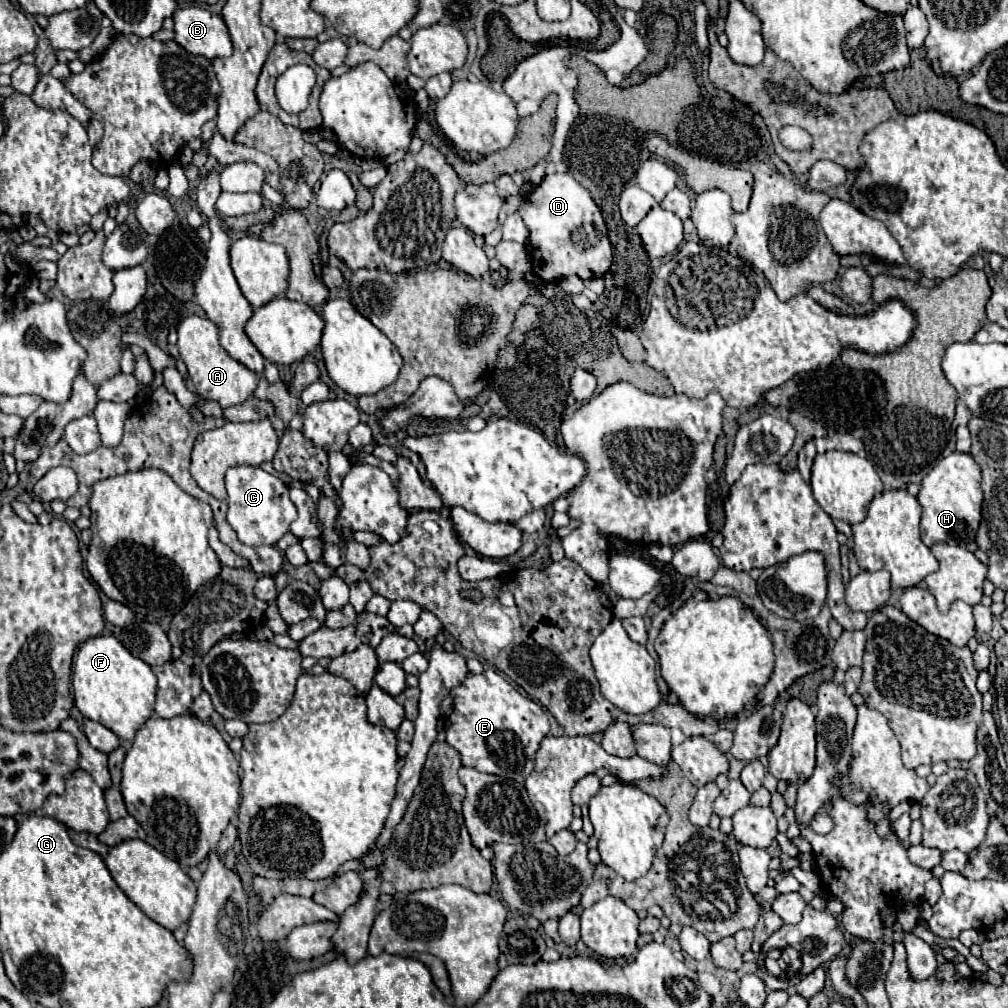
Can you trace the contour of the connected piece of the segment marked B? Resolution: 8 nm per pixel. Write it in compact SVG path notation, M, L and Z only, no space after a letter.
M184 7L174 13L174 41L192 55L202 55L208 59L232 55L232 41L222 15L210 13L204 7Z

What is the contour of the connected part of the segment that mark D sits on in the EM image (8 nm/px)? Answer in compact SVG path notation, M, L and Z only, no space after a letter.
M552 173L542 179L542 183L524 199L524 203L518 209L520 217L524 219L526 227L530 229L528 237L528 251L538 265L536 275L544 283L558 283L562 277L578 275L582 279L594 279L602 277L610 265L612 265L612 243L608 241L606 223L602 219L602 213L590 193L570 175L570 173Z

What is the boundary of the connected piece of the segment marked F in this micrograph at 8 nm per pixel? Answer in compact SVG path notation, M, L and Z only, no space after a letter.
M114 635L92 637L78 647L72 665L72 687L74 703L80 713L102 723L124 741L132 741L136 731L154 711L156 675L152 667L128 653Z

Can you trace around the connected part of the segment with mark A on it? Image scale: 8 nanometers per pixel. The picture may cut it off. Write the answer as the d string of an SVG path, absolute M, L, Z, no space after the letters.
M188 315L178 327L178 349L180 349L182 361L188 367L190 381L202 399L222 403L222 407L226 409L226 407L246 401L254 393L254 389L258 385L258 375L254 371L250 371L248 367L244 367L242 363L234 361L220 347L218 327L214 327L214 323L210 319L198 317L198 315Z

